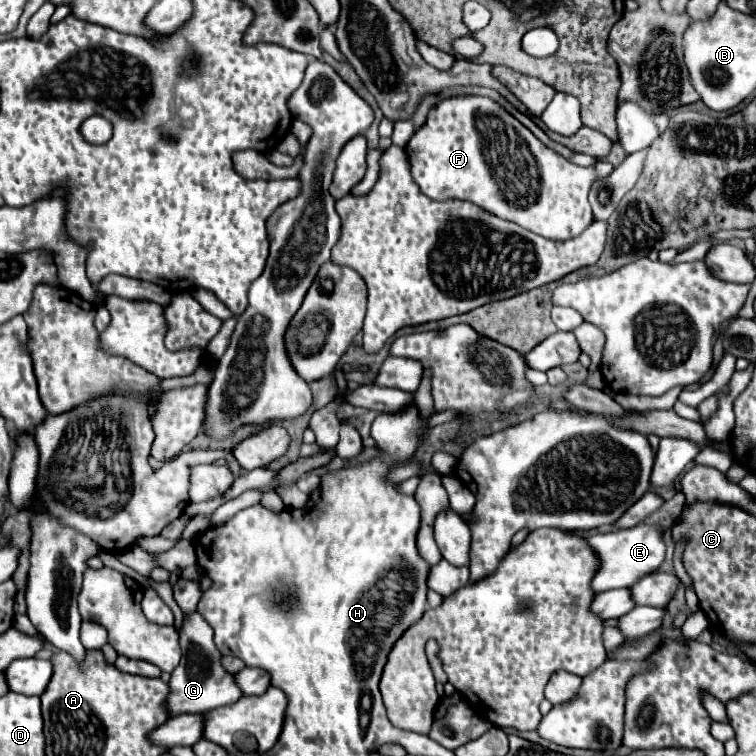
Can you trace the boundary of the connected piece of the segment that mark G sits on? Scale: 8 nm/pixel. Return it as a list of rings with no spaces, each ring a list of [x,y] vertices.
[[[192,613],[190,617],[184,619],[182,631],[180,631],[180,647],[182,647],[182,661],[172,671],[172,677],[168,683],[170,693],[164,701],[166,713],[170,715],[204,713],[204,711],[212,711],[212,709],[236,703],[242,697],[242,691],[236,687],[234,677],[226,673],[220,665],[222,655],[218,653],[212,641],[212,629],[198,613]]]

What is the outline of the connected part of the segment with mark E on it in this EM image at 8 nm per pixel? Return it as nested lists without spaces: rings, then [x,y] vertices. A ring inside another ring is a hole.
[[[648,525],[620,529],[620,531],[612,531],[604,535],[592,535],[588,537],[588,545],[594,549],[594,553],[600,559],[600,569],[592,581],[594,593],[634,585],[638,579],[642,579],[644,575],[660,567],[660,563],[664,561],[664,551],[666,551],[664,541],[662,541],[662,529],[648,527]]]

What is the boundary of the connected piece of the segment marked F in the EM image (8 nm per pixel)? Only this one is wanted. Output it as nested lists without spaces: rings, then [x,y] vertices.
[[[474,95],[438,103],[422,129],[408,141],[406,153],[414,181],[430,199],[470,201],[554,241],[578,237],[594,221],[588,203],[590,185],[614,169],[606,161],[598,161],[594,169],[572,165],[538,141],[498,103]]]

